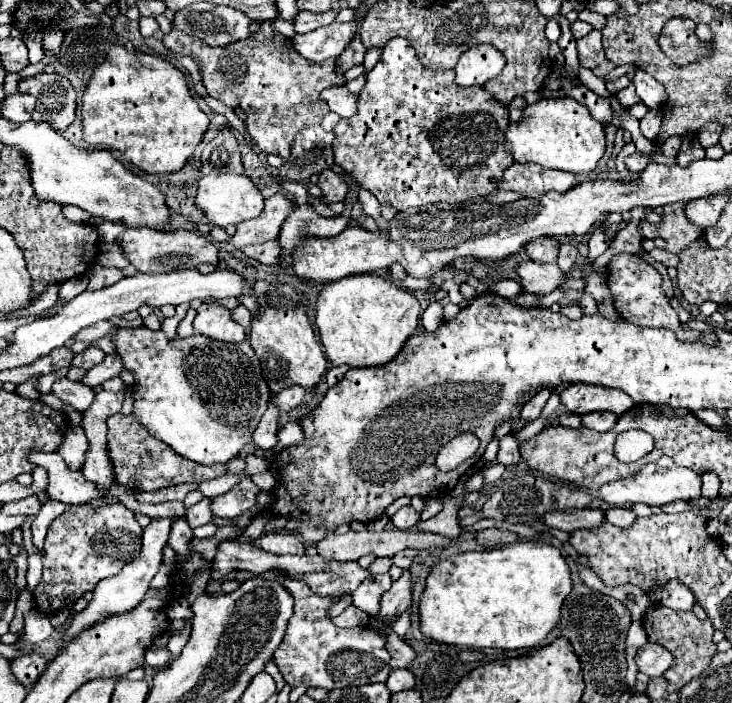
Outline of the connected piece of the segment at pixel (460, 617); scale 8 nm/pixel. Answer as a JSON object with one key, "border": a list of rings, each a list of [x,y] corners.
{"border":[[[520,541],[520,543],[512,543],[512,545],[504,545],[504,547],[496,547],[490,551],[466,551],[466,553],[458,553],[452,555],[440,563],[436,563],[426,579],[426,589],[422,593],[420,599],[420,629],[426,637],[438,641],[438,643],[446,643],[446,645],[458,645],[458,647],[474,647],[474,649],[484,649],[484,647],[498,647],[498,649],[520,649],[520,647],[534,647],[538,643],[542,643],[546,639],[546,635],[558,625],[560,621],[560,607],[564,603],[564,599],[568,597],[568,593],[572,591],[572,577],[570,577],[570,569],[566,565],[566,559],[562,557],[560,549],[542,541]]]}

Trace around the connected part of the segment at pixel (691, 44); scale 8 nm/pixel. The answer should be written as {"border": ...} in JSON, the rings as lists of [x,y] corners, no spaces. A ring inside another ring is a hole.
{"border":[[[662,33],[660,35],[660,47],[668,57],[672,57],[674,63],[686,65],[686,63],[690,63],[696,57],[702,57],[706,53],[706,47],[702,47],[698,39],[692,39],[692,35],[688,35],[688,37],[690,39],[686,39],[686,43],[676,43],[678,39],[674,39],[674,43],[672,43],[670,33]]]}

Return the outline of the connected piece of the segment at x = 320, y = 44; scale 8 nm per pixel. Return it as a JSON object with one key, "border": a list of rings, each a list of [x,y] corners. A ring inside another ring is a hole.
{"border":[[[330,23],[326,27],[320,27],[316,31],[304,33],[304,35],[294,35],[294,47],[296,51],[310,59],[310,61],[326,61],[326,59],[336,59],[340,53],[350,45],[352,37],[356,35],[356,23]]]}

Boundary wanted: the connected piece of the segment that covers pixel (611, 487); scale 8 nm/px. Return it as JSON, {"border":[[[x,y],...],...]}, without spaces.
{"border":[[[660,457],[654,463],[648,463],[636,477],[624,479],[624,481],[612,481],[604,487],[598,489],[598,497],[602,497],[608,505],[614,507],[624,507],[626,503],[646,503],[652,507],[662,507],[666,503],[672,501],[690,501],[690,499],[698,499],[700,497],[700,489],[702,489],[702,477],[698,473],[692,473],[692,469],[684,469],[680,465],[676,465],[670,457]]]}

